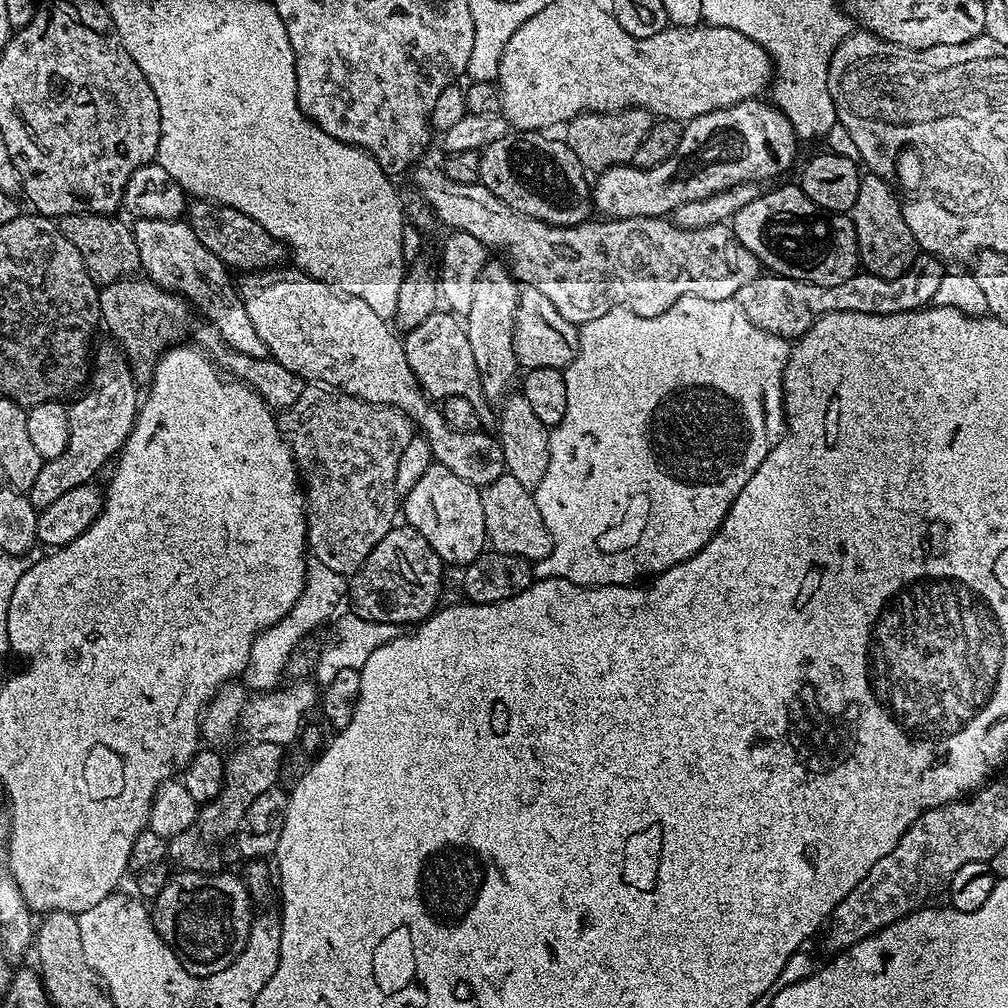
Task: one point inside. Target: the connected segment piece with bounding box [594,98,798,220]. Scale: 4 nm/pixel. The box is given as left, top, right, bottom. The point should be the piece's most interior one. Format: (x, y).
(751, 141)

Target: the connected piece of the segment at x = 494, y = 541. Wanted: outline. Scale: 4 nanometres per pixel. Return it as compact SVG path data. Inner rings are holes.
M505 474L483 489L480 497L491 551L520 556L529 562L545 560L552 553L552 535L546 522L542 522L542 510L538 510L533 489L522 486L518 478Z

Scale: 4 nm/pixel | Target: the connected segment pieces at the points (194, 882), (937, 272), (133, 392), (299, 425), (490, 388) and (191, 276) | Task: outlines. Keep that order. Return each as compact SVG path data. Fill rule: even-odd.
M180 870L177 873L177 876L176 873L169 875L161 893L151 901L152 925L190 974L195 976L218 974L218 970L226 970L226 966L233 964L248 945L248 935L252 932L254 923L253 898L248 893L248 887L244 885L243 879L239 875L231 876L227 870L211 874L187 870Z
M920 254L906 272L893 280L860 270L838 286L818 286L808 280L761 274L746 282L746 286L738 290L734 299L742 306L746 318L758 326L758 330L766 330L766 334L774 334L792 342L803 336L818 317L831 312L889 316L895 312L912 312L915 308L931 305L938 294L938 282L942 282L945 271L945 265L937 257Z
M107 343L95 349L94 371L87 385L88 392L81 391L75 397L77 400L68 404L70 442L66 444L66 450L62 450L58 458L44 461L38 479L26 493L37 510L50 506L56 498L61 498L62 494L69 493L74 487L95 481L95 476L104 467L107 469L113 457L123 448L134 426L142 403L142 392L136 389L138 381L124 353L115 343Z
M312 382L304 387L302 398L298 398L298 402L294 402L294 406L290 406L288 409L279 413L278 423L281 432L284 433L284 439L288 441L288 447L292 449L292 459L296 462L296 471L299 479L302 481L302 491L306 501L306 508L314 508L314 512L306 512L306 514L314 514L314 516L307 516L307 547L310 549L311 555L312 552L316 555L313 557L319 563L330 566L330 570L334 570L346 578L351 577L356 569L364 565L366 558L370 554L370 550L374 550L374 546L378 546L378 542L382 542L382 538L386 538L388 531L397 523L396 503L398 503L398 497L396 494L396 479L398 478L398 474L394 474L394 470L398 470L398 458L402 458L402 450L406 450L406 445L412 441L414 435L413 422L406 413L399 412L397 408L391 408L385 404L366 402L357 396L339 392L336 388L327 387L319 382Z
M496 258L489 259L476 280L474 298L470 302L470 310L466 317L466 329L471 349L474 350L482 392L485 397L488 395L492 400L499 401L509 391L507 388L511 386L516 372L518 376L514 350L514 318L518 314L520 290L521 285L516 277L510 274L509 265L504 262L499 264Z
M150 218L136 220L134 231L140 266L147 279L159 284L161 288L175 292L195 311L197 308L204 315L201 317L215 328L229 348L250 354L254 358L269 355L268 347L262 342L258 330L254 330L254 322L250 322L250 314L246 314L246 306L240 301L240 290L234 283L233 273L228 265L223 264L217 256L210 254L210 250L206 250L206 246L198 242L198 234L194 234L191 223L183 219Z

